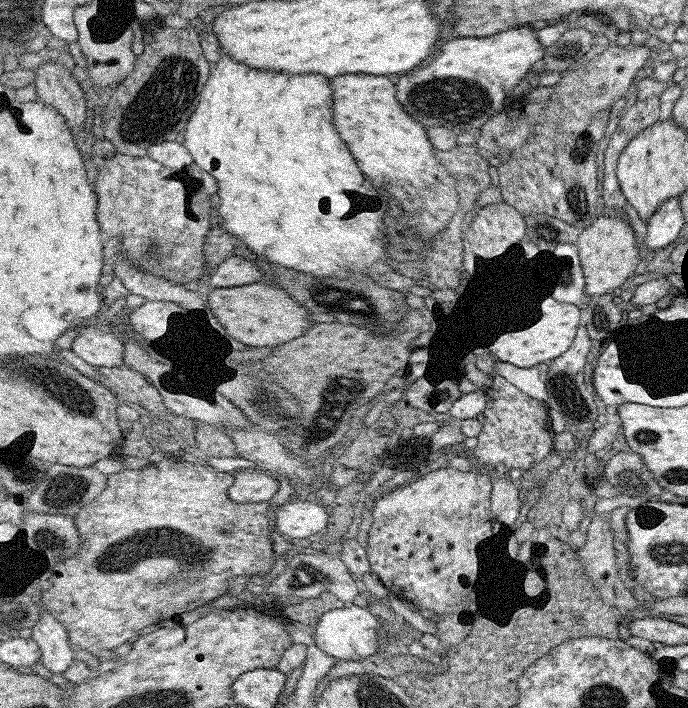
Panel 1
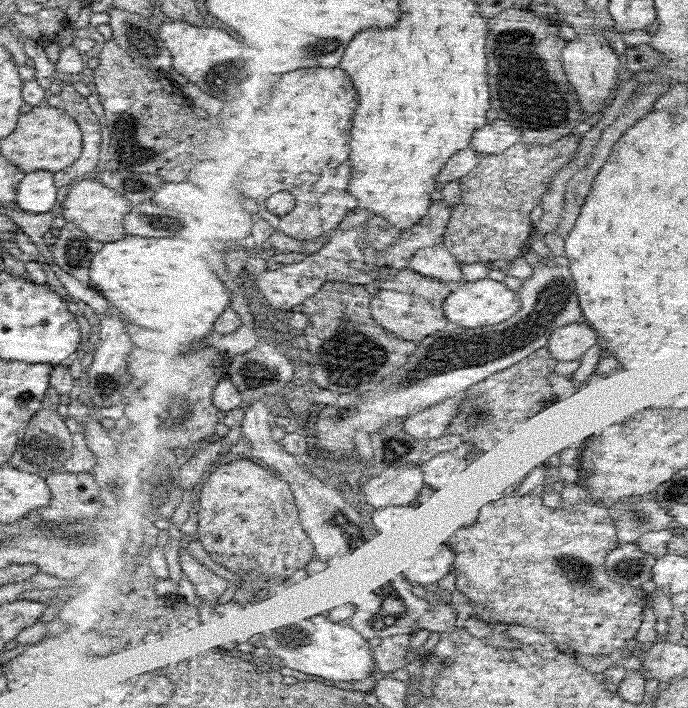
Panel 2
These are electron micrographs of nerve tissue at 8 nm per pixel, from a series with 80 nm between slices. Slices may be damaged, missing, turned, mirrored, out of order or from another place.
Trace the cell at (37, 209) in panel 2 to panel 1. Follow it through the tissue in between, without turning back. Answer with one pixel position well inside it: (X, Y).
(663, 226)

